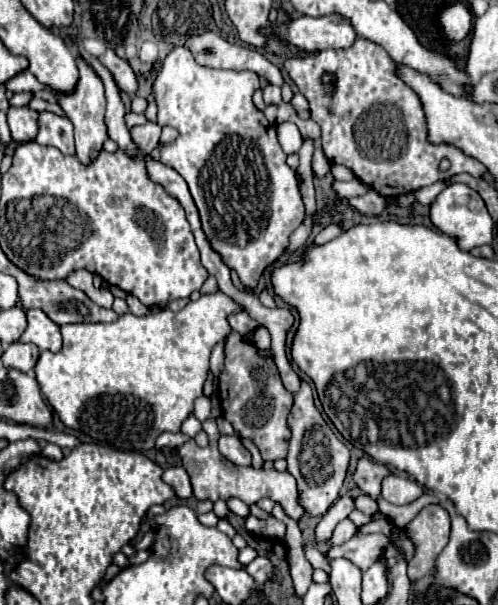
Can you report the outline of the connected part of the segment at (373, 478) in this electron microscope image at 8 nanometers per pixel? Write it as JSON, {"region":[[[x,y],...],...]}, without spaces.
{"region":[[[360,459],[354,469],[352,481],[364,495],[370,495],[372,499],[376,499],[380,495],[380,485],[376,487],[376,483],[380,483],[382,477],[386,475],[390,475],[390,469],[386,465],[374,463],[370,459]]]}

